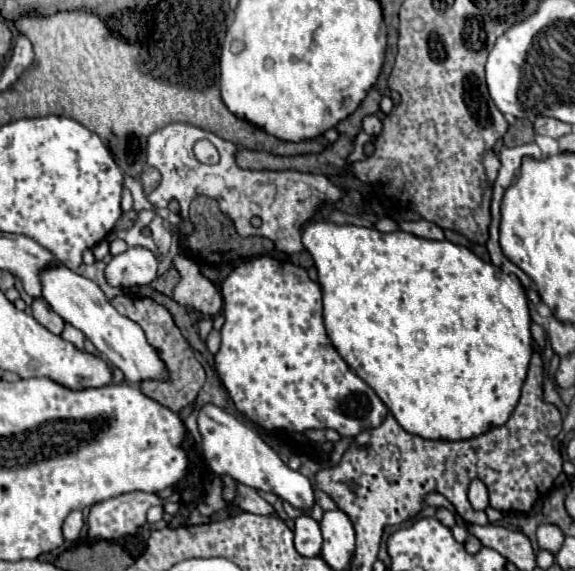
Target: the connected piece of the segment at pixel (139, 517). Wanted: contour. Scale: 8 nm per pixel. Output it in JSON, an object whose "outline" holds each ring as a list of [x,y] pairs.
{"outline":[[[124,493],[114,499],[96,503],[90,509],[90,539],[118,539],[122,535],[136,533],[146,523],[146,511],[152,505],[160,505],[164,499],[156,493]]]}

